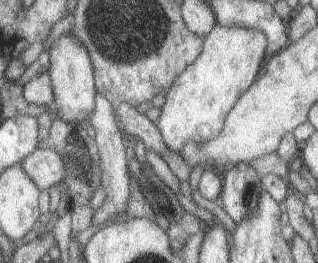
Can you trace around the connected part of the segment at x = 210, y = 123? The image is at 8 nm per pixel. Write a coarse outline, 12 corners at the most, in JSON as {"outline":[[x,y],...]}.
{"outline":[[214,26],[170,86],[158,132],[206,144],[258,80],[268,36]]}

